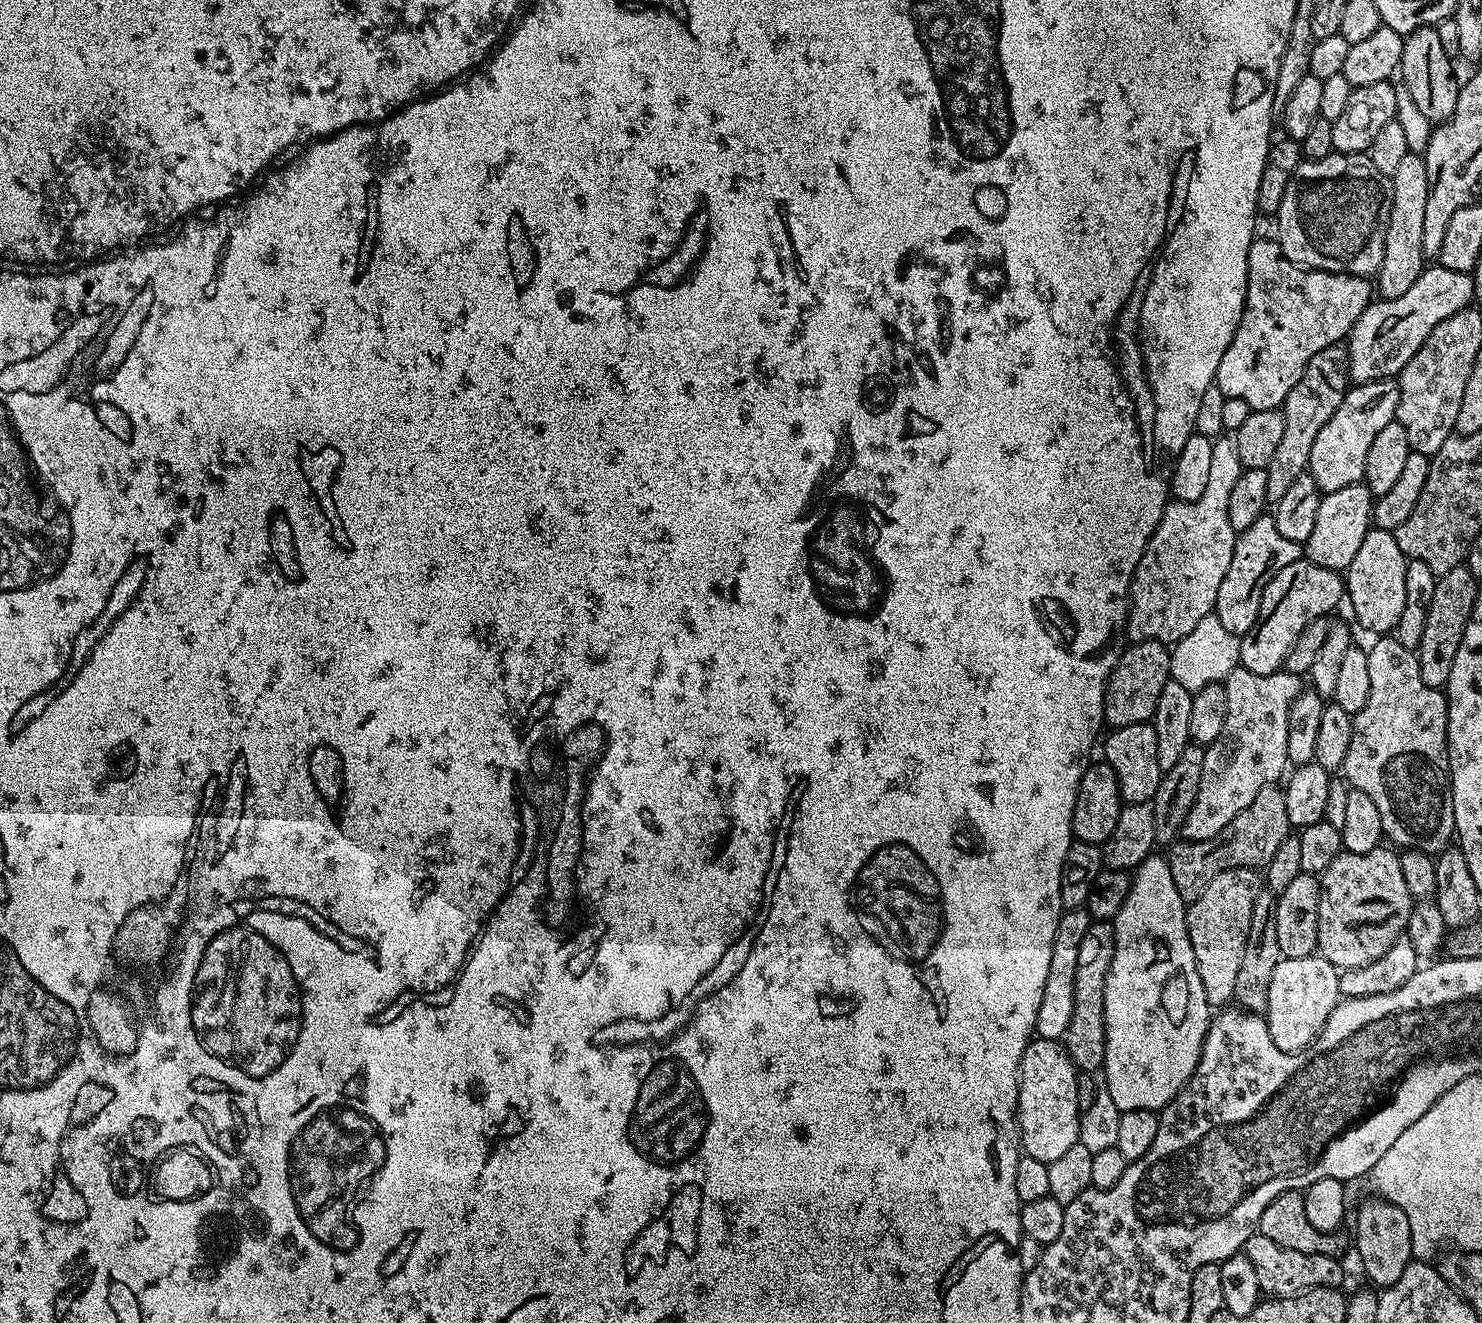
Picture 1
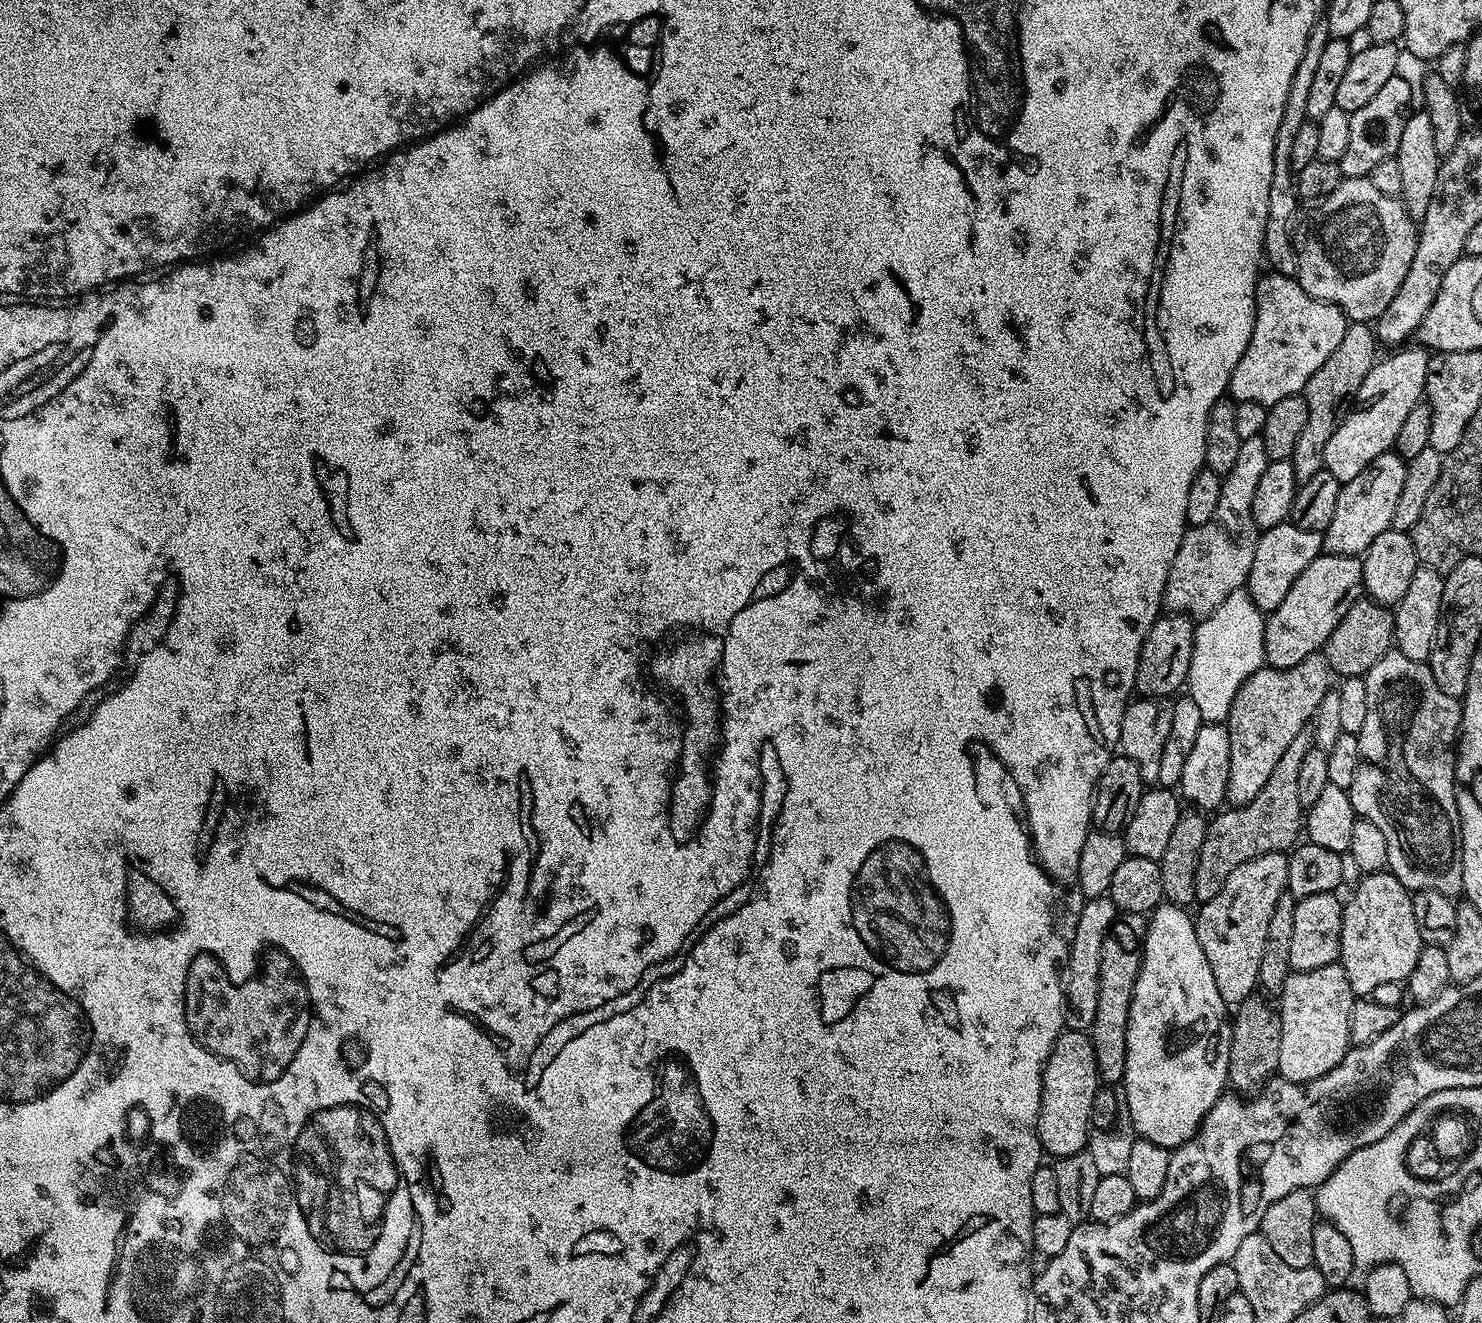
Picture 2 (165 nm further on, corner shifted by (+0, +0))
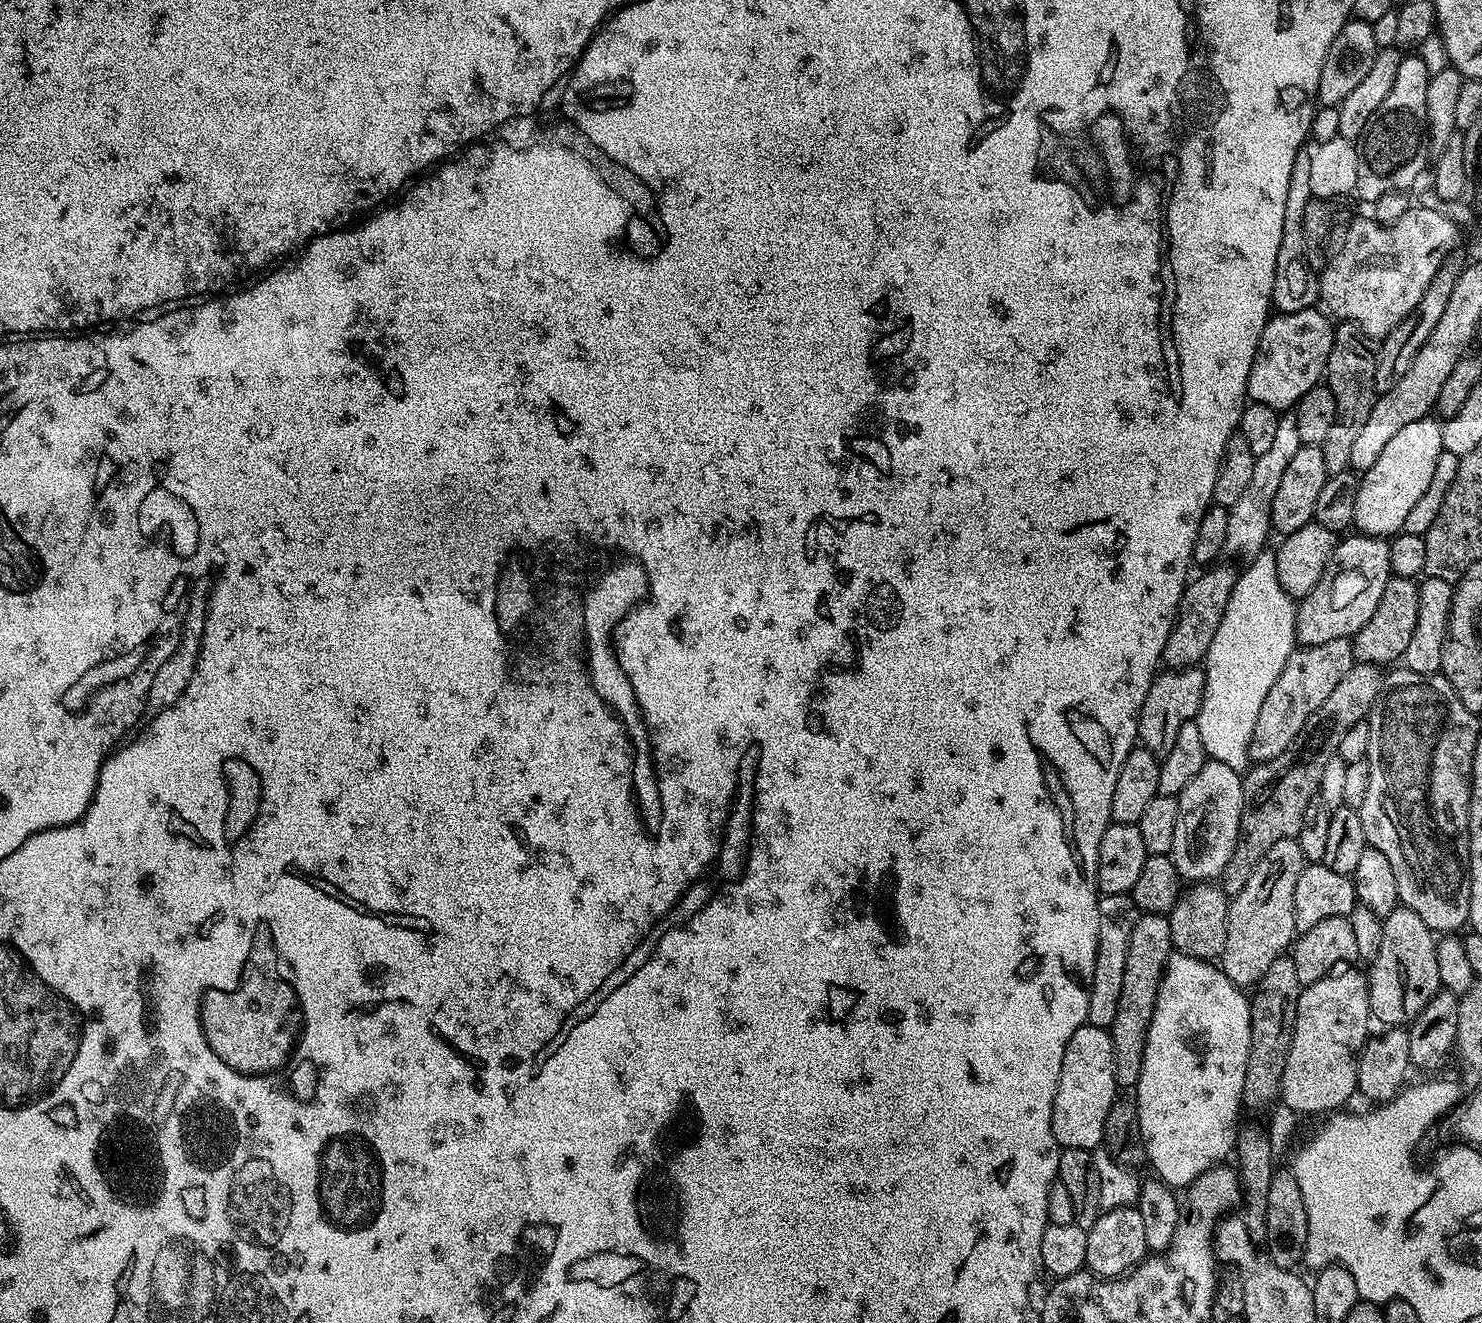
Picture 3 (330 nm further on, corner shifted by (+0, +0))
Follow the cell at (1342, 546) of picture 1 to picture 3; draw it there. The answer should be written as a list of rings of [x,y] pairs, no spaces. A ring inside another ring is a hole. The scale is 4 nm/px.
[[[1427,415],[1418,418],[1418,422],[1407,424],[1383,448],[1382,454],[1378,454],[1378,462],[1374,462],[1374,466],[1370,466],[1359,477],[1358,498],[1354,498],[1352,519],[1357,533],[1391,538],[1403,529],[1410,509],[1430,486],[1430,477],[1434,474],[1438,454],[1444,452],[1441,421],[1432,419],[1431,415]]]

